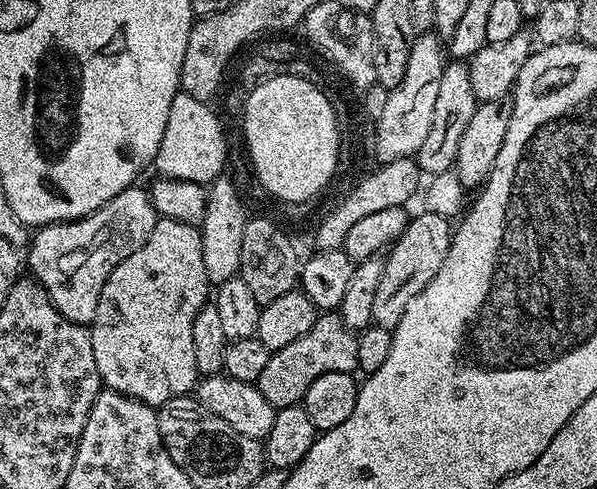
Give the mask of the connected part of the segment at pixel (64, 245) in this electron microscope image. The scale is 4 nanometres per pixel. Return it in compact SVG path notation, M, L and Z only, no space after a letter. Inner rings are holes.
M132 186L125 189L121 194L117 194L117 198L105 202L105 206L79 220L62 220L60 224L44 224L36 231L39 232L36 236L34 233L30 237L29 247L25 252L26 263L27 260L31 263L30 275L43 285L49 298L61 310L63 316L68 316L73 322L90 325L97 314L97 302L101 298L101 290L109 274L113 274L113 270L117 270L117 266L125 262L125 258L129 258L133 250L141 250L141 246L149 242L149 234L153 234L153 226L161 219L151 201L150 191L146 187L139 187Z

